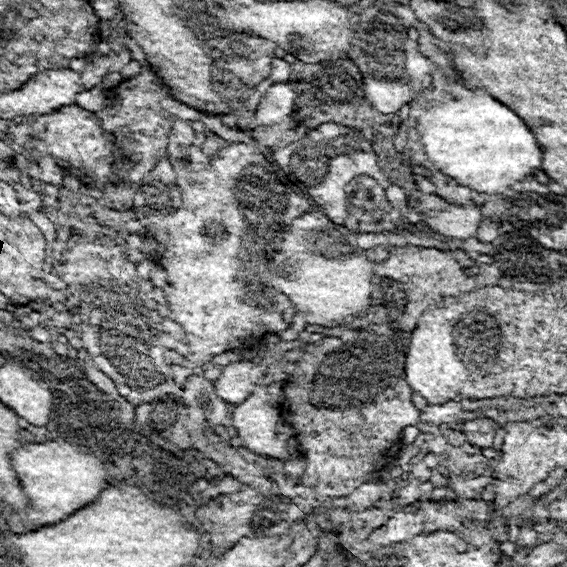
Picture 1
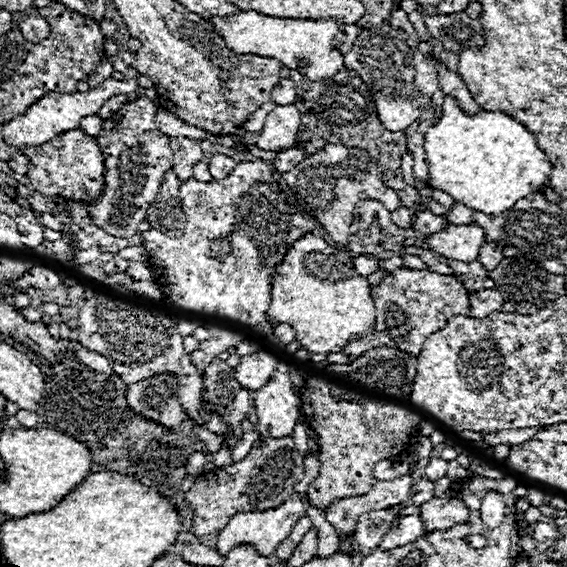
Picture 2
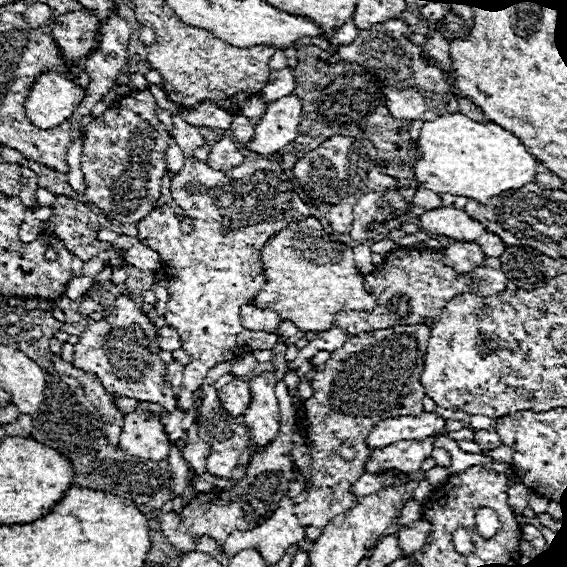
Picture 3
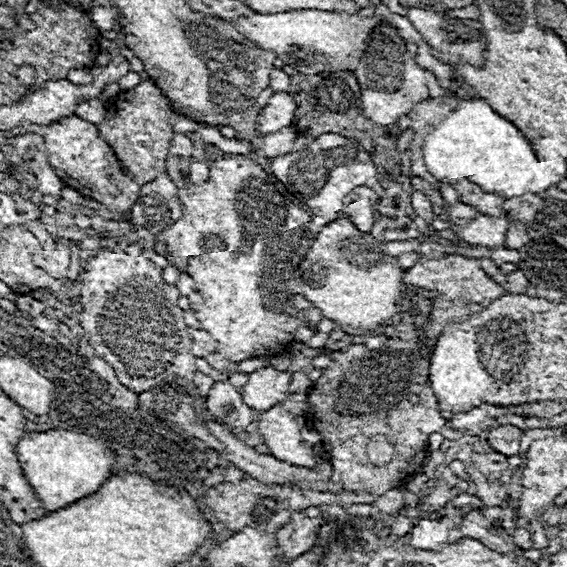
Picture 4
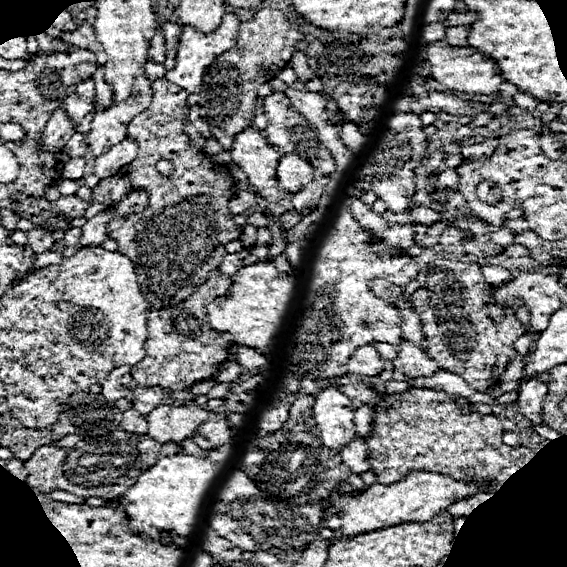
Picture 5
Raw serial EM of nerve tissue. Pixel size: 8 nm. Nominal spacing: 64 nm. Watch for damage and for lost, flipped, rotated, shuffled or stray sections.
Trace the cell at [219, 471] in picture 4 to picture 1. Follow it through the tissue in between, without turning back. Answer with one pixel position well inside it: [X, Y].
[212, 493]

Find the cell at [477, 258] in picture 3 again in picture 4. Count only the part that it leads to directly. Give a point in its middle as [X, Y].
[501, 256]

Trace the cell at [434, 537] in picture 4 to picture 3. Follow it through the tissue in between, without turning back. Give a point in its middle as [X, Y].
[388, 551]

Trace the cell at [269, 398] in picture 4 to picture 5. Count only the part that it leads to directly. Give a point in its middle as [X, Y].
[295, 171]

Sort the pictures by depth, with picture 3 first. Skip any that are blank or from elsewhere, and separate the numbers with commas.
3, 5, 2, 1, 4

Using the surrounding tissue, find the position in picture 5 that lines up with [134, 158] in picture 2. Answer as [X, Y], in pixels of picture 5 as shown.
[460, 338]

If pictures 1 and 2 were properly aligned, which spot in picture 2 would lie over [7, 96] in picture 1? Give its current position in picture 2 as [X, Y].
[12, 121]

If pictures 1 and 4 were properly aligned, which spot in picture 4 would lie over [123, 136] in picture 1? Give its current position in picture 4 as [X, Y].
[122, 147]

